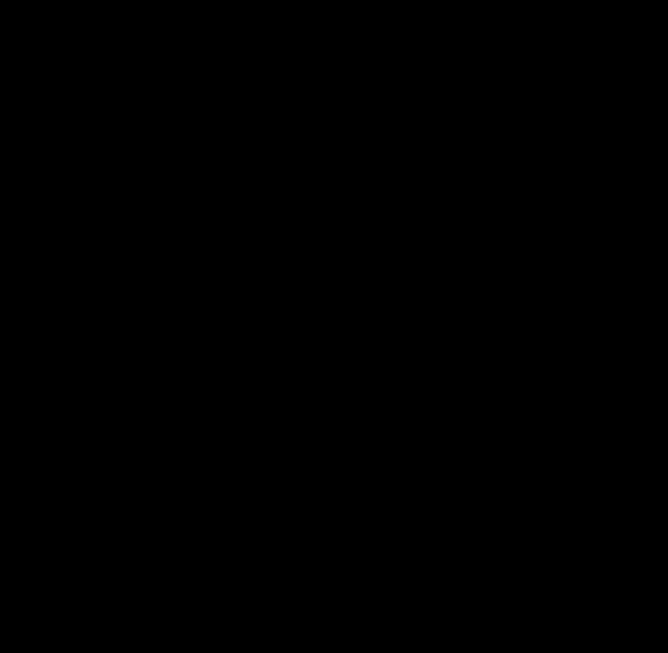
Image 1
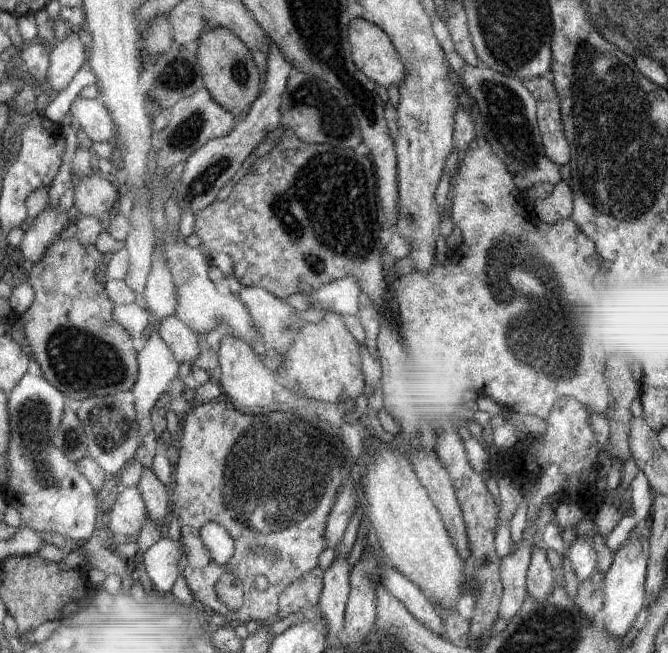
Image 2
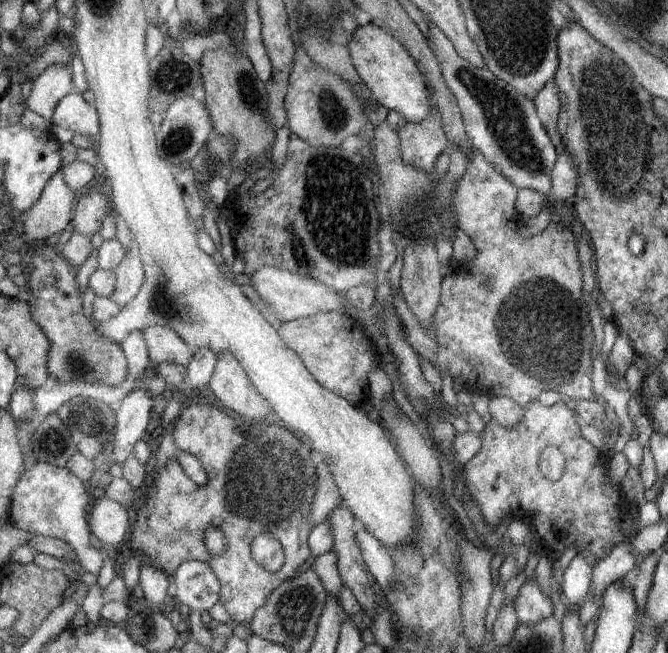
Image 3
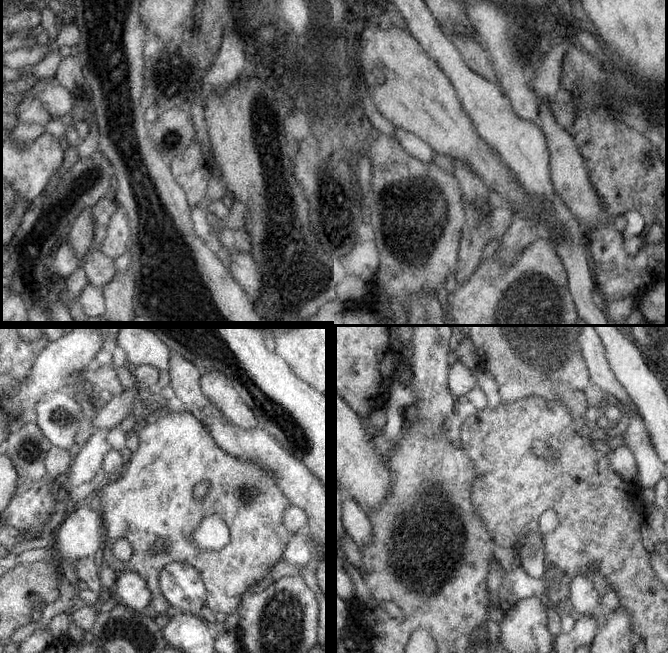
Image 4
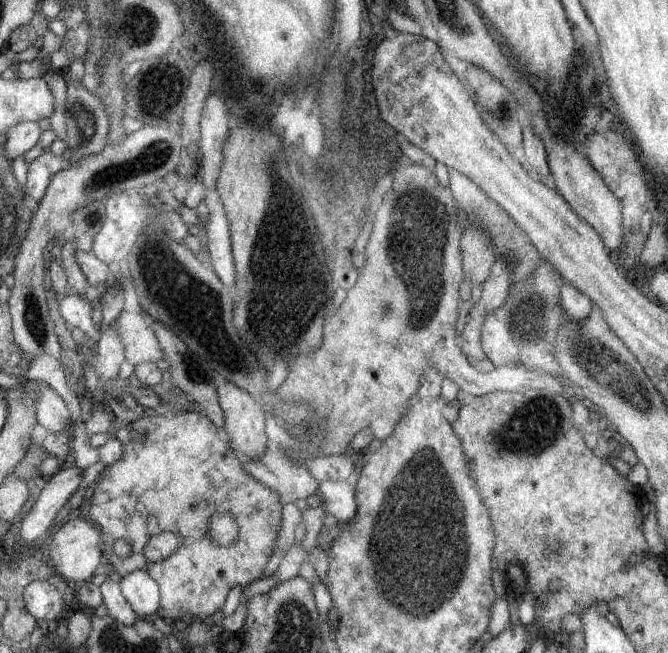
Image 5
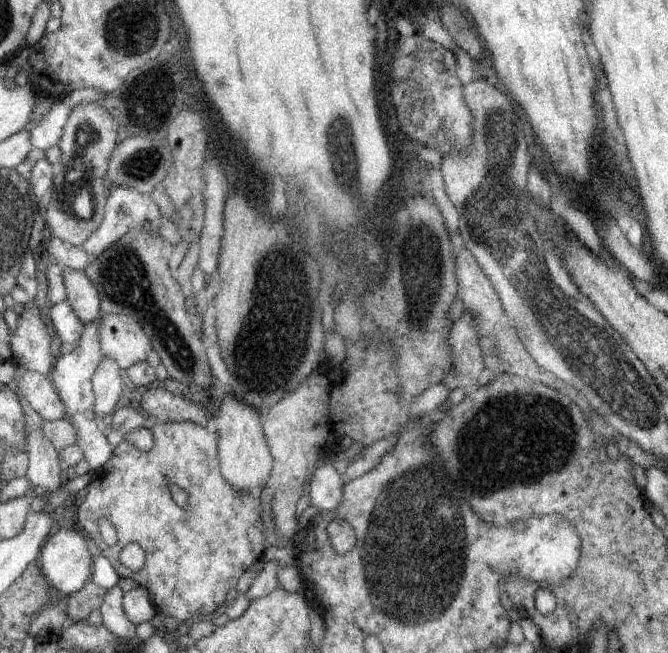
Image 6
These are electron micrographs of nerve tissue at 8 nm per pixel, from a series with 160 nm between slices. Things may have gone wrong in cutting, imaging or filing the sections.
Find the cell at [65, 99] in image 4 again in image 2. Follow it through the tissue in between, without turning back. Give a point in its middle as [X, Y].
[96, 125]

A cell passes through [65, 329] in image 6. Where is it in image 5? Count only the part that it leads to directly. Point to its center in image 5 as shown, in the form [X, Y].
[77, 311]

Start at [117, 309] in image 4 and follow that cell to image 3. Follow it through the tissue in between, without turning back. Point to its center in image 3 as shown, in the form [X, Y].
[129, 274]

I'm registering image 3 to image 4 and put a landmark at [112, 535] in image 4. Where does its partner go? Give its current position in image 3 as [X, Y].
[121, 533]

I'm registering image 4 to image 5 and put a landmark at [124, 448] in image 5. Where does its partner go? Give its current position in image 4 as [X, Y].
[115, 450]

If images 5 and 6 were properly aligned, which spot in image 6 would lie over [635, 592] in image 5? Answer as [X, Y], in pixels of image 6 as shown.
[635, 592]

